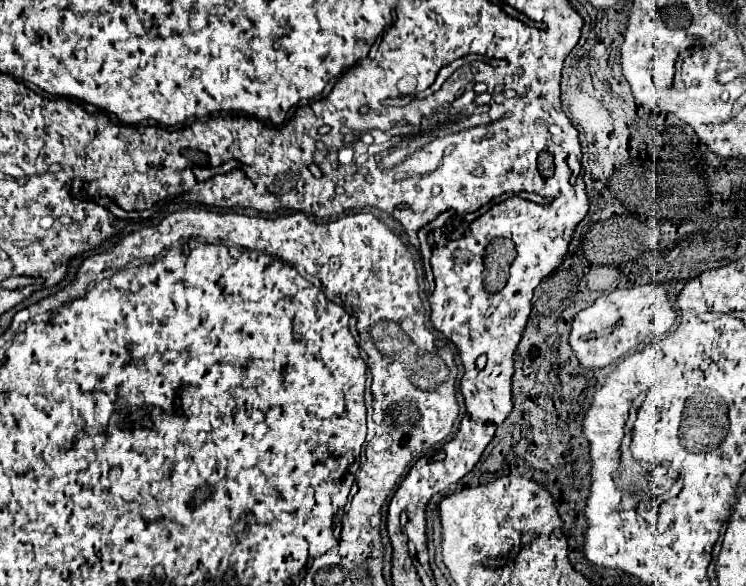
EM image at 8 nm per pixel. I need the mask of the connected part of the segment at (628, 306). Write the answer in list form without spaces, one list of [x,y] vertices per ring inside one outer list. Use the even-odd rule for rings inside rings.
[[[647,284],[635,288],[617,288],[609,294],[599,296],[589,308],[581,310],[569,334],[569,344],[577,356],[577,360],[593,370],[603,368],[625,354],[633,352],[639,344],[643,344],[651,334],[667,334],[671,324],[675,322],[675,312],[667,300],[667,292],[661,284]]]

